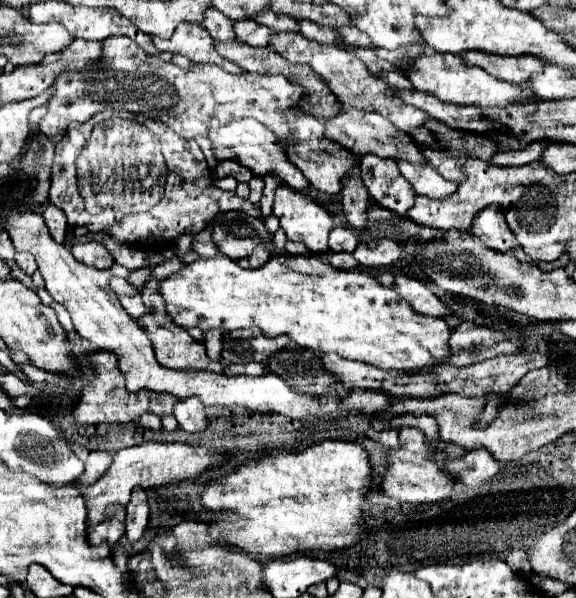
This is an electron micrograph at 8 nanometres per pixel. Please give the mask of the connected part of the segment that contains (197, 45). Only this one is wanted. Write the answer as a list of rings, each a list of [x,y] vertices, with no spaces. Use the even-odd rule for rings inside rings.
[[[180,23],[174,31],[174,37],[170,37],[170,39],[152,37],[152,41],[158,51],[184,55],[196,63],[210,63],[212,61],[214,43],[202,25]]]

